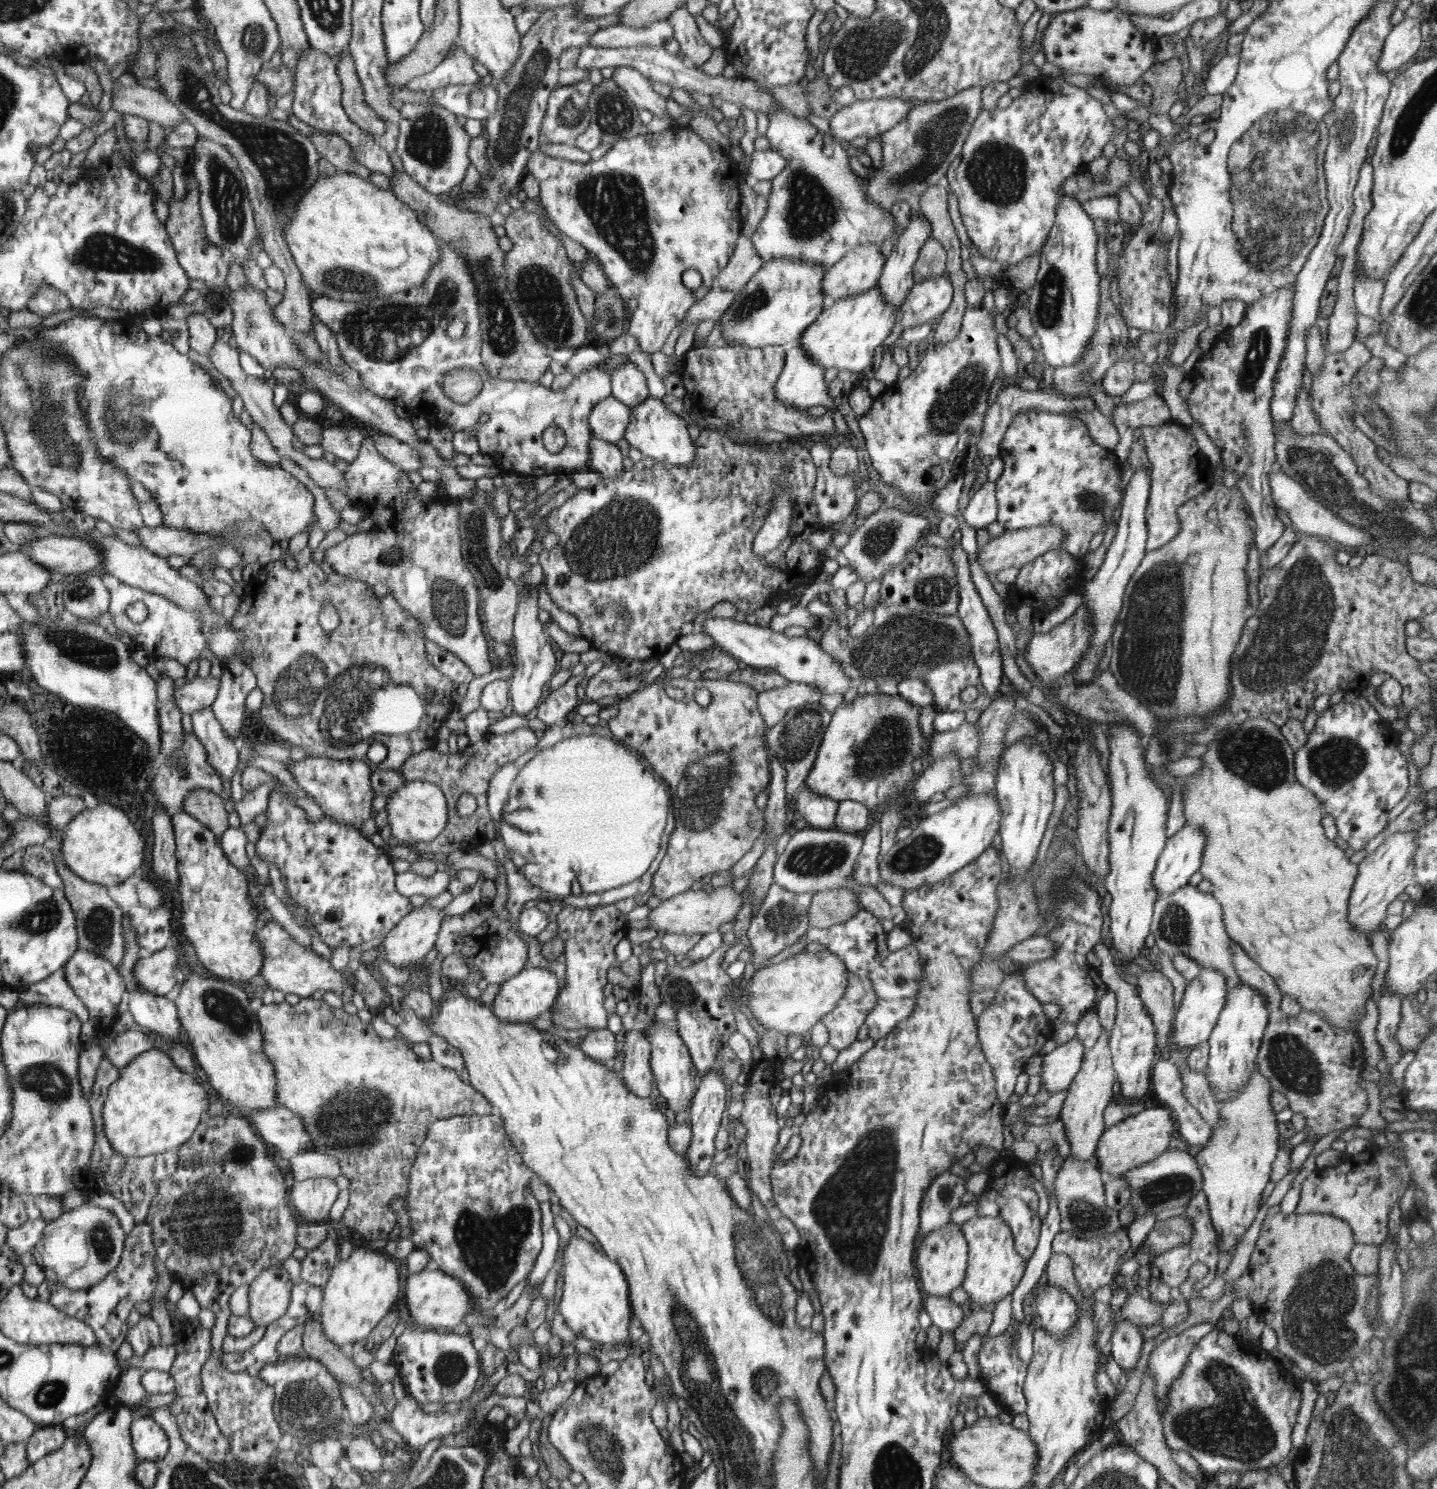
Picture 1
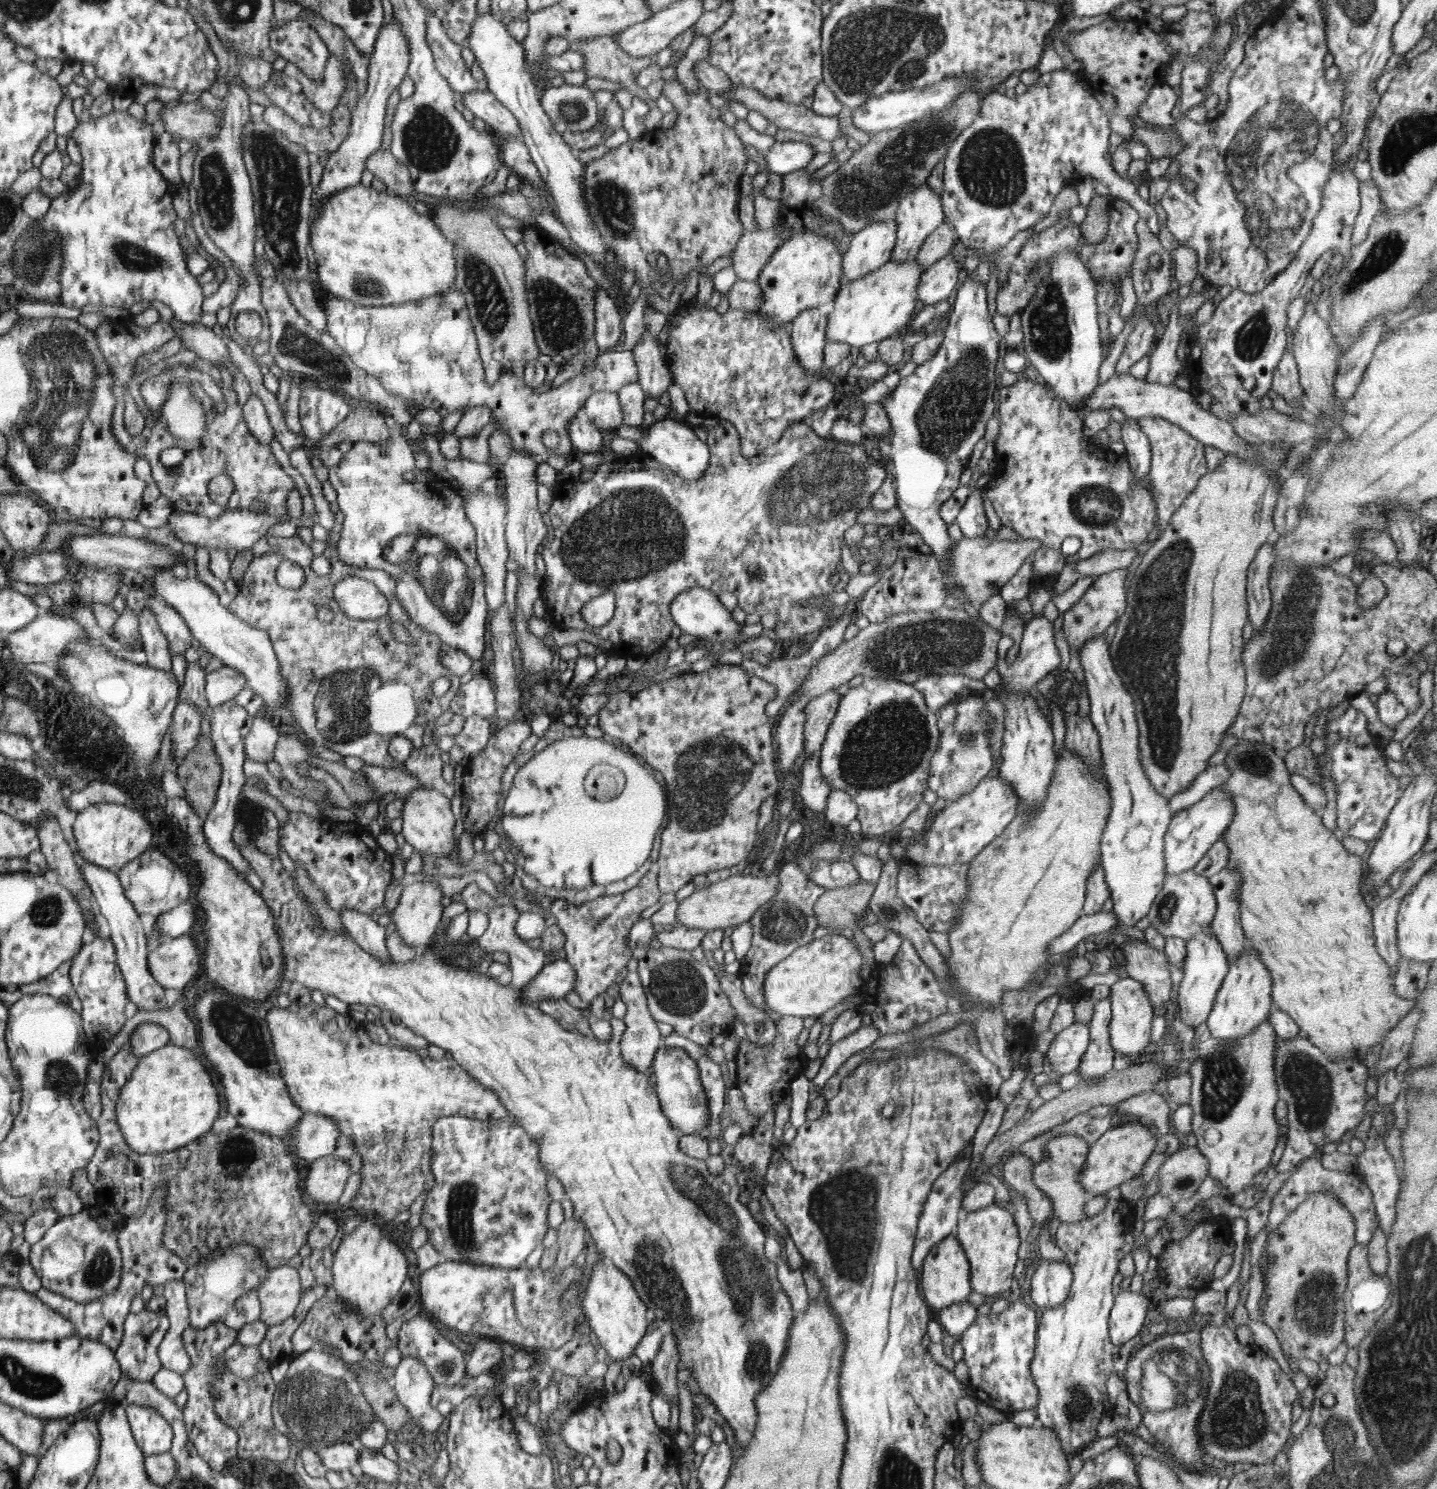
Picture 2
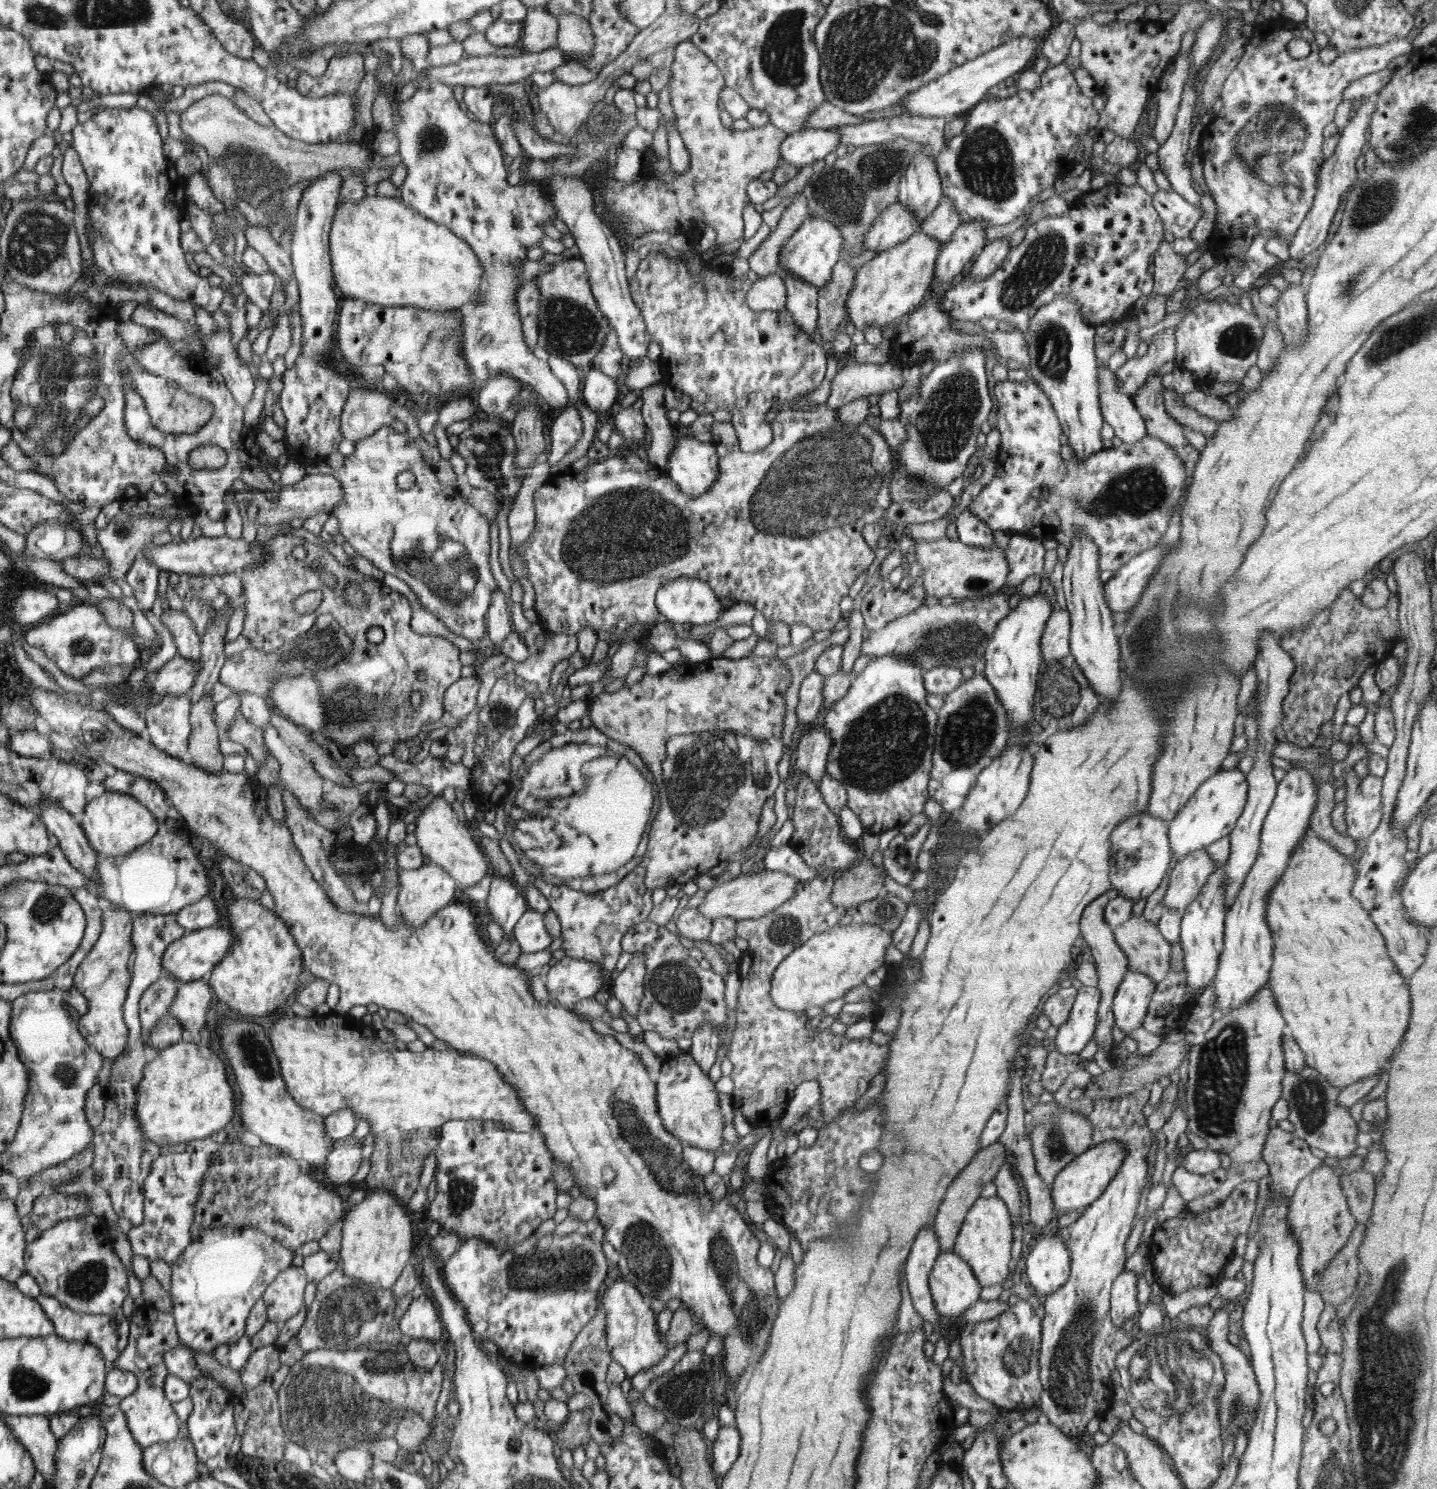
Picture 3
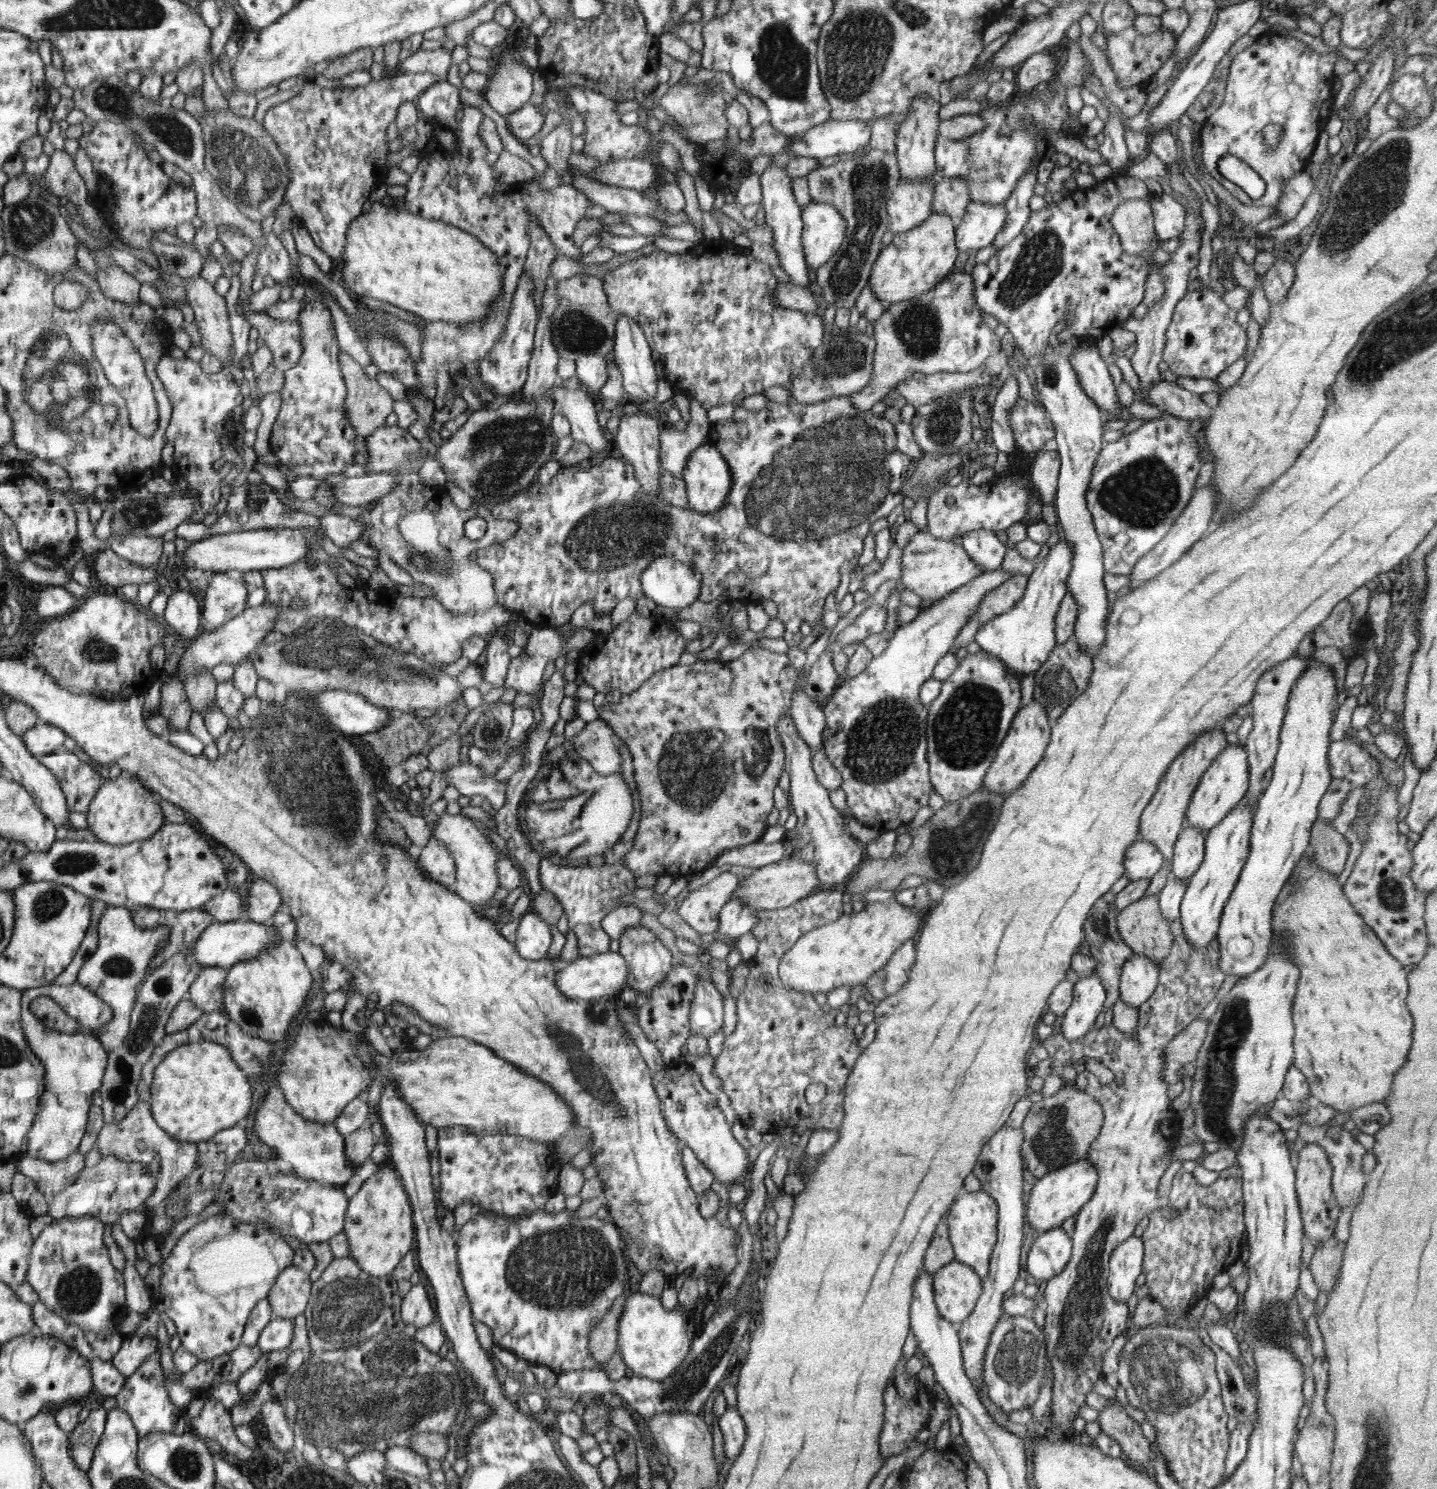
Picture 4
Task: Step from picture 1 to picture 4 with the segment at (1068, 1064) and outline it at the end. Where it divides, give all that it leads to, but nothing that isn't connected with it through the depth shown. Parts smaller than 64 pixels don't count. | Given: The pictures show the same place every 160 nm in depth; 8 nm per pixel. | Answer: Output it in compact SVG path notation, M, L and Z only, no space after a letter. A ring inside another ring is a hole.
M1094 972L1073 985L1073 999L1068 1010L1058 1020L1057 1027L1069 1041L1082 1039L1094 1027L1096 1016L1105 1008L1107 990L1099 974Z

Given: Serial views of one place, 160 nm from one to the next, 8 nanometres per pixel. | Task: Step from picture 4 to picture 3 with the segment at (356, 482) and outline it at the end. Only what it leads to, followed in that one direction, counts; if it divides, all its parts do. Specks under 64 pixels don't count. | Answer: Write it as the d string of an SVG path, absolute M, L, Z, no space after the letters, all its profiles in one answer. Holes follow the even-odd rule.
M330 474L305 475L305 477L296 484L278 486L278 503L271 503L266 498L258 497L259 505L258 519L252 521L257 526L260 523L266 525L278 524L291 521L294 518L306 519L318 514L331 513L333 508L341 501L344 491L341 482Z

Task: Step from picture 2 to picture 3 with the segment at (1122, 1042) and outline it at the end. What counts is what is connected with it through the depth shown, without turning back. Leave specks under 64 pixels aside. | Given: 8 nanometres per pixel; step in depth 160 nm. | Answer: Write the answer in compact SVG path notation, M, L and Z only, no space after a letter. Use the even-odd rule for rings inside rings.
M1128 971L1117 988L1113 1000L1115 1025L1129 1035L1134 1029L1142 1027L1152 995L1155 982L1138 971Z

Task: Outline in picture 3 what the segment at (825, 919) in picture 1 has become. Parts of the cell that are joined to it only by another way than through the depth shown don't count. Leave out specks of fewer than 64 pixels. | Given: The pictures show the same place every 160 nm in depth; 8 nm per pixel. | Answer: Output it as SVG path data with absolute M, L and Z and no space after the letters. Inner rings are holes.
M872 860L858 861L836 876L831 901L845 909L864 905L880 894L888 873L874 866Z

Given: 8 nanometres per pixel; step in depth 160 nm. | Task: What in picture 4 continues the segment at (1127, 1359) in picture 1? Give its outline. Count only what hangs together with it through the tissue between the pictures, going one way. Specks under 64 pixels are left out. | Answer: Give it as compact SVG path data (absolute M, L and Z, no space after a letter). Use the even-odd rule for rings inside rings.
M1135 1235L1123 1240L1110 1255L1108 1294L1115 1303L1126 1304L1136 1289L1136 1279L1143 1273L1143 1240Z

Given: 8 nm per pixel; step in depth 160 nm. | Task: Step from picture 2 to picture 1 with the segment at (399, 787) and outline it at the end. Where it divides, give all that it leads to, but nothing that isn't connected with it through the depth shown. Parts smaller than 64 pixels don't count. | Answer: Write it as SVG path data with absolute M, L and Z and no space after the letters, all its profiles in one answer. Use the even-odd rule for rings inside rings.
M308 757L292 764L284 764L294 774L296 782L307 796L309 794L309 798L320 805L324 818L359 830L368 820L368 816L372 817L372 770L365 762Z

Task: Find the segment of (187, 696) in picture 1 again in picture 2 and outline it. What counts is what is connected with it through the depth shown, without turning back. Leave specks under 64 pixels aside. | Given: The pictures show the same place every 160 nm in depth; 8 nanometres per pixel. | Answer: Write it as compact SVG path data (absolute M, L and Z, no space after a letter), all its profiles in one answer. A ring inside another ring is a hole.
M223 666L206 675L205 695L211 707L218 707L233 700L247 686L246 677L235 668Z

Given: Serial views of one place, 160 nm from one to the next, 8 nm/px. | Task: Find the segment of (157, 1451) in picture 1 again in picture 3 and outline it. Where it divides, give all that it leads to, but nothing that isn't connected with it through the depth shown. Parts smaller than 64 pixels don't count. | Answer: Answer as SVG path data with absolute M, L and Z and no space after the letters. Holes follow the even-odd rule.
M145 1304L136 1307L129 1320L129 1338L127 1348L115 1360L114 1365L128 1367L138 1381L137 1389L121 1400L119 1407L128 1418L129 1429L137 1443L144 1447L152 1444L170 1442L181 1436L181 1424L172 1407L172 1401L165 1395L165 1378L168 1368L164 1362L164 1353L179 1345L177 1328L172 1314L156 1310Z

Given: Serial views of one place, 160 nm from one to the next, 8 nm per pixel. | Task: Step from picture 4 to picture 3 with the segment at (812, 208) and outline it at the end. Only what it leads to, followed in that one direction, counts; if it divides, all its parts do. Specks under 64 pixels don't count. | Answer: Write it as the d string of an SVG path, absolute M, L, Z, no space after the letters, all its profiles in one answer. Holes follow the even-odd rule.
M820 216L808 217L784 243L779 256L779 270L784 271L785 268L787 273L804 279L807 283L815 286L817 290L821 289L829 283L833 266L841 257L842 247L841 229Z

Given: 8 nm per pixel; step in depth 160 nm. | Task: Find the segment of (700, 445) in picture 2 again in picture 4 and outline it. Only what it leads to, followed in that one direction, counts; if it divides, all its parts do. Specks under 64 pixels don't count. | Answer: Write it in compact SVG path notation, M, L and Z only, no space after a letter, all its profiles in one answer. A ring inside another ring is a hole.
M706 442L703 446L696 448L696 451L688 457L682 475L691 508L698 512L714 514L725 506L726 499L729 498L732 490L733 475L724 454L716 447Z

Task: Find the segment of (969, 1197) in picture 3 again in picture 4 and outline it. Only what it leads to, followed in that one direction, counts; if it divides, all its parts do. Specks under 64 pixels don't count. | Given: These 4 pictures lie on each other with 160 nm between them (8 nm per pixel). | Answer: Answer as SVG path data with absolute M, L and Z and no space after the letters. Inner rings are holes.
M945 1214L945 1218L938 1223L938 1228L936 1228L936 1232L934 1233L933 1239L927 1248L925 1254L925 1260L923 1261L924 1269L926 1269L926 1273L930 1274L932 1278L938 1269L946 1266L950 1261L955 1260L955 1256L953 1253L952 1243L949 1241L948 1234L948 1225L945 1221L947 1219L947 1214Z

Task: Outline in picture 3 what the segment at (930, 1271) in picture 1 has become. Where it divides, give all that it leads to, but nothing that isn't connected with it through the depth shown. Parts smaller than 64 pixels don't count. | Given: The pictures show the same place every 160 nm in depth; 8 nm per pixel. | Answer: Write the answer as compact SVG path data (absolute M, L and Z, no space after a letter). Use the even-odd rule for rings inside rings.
M952 1250L936 1257L928 1284L934 1308L948 1322L964 1315L981 1292L970 1265Z

